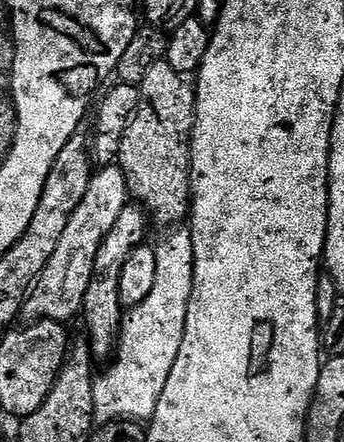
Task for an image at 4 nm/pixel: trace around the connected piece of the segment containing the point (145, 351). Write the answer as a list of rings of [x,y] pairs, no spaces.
[[[172,229],[161,243],[155,244],[158,257],[158,274],[154,281],[154,289],[150,297],[142,301],[142,305],[131,308],[124,316],[120,327],[120,342],[117,343],[114,358],[108,372],[99,376],[94,385],[94,416],[101,424],[117,421],[148,421],[156,411],[158,397],[162,397],[162,389],[166,389],[166,381],[170,381],[170,369],[174,369],[174,361],[178,361],[178,353],[182,349],[182,337],[186,329],[186,313],[190,305],[190,293],[194,289],[194,241],[191,230]]]

